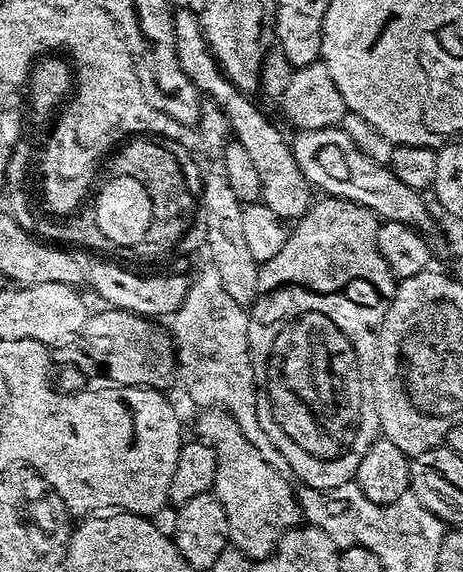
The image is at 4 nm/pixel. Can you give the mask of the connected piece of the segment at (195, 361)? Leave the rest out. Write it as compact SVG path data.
M212 264L206 267L190 283L190 288L184 298L184 304L172 315L172 337L176 347L180 365L180 382L186 385L186 394L198 405L198 408L221 408L229 412L240 424L248 442L273 467L285 469L287 467L284 456L276 448L272 440L265 435L258 416L258 388L254 381L254 369L250 363L250 349L248 348L248 310L247 307L236 304L228 292L224 292L224 284L220 284L220 272Z

